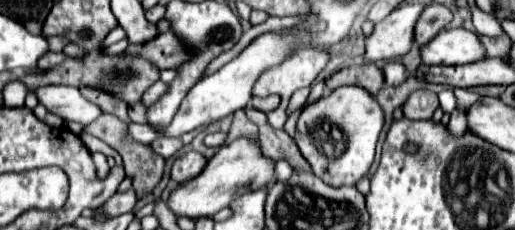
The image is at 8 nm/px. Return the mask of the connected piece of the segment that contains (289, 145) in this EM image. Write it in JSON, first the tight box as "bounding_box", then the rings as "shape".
{"bounding_box":[244,105,310,171],"shape":[[[246,105],[244,107],[244,113],[248,115],[248,119],[252,123],[258,125],[258,131],[260,131],[260,147],[264,151],[264,155],[272,157],[272,159],[288,159],[288,163],[294,167],[294,169],[302,169],[302,171],[310,171],[310,165],[306,163],[306,159],[300,155],[298,147],[292,143],[292,139],[284,133],[284,131],[278,131],[278,129],[272,129],[268,125],[268,119],[262,111],[256,111],[252,105]]]}

